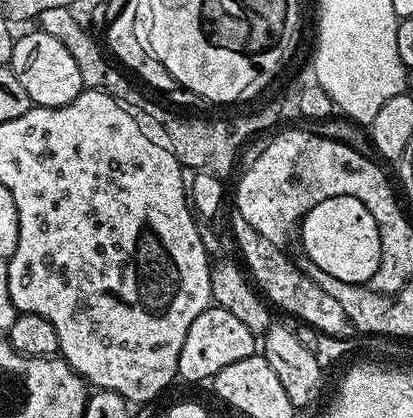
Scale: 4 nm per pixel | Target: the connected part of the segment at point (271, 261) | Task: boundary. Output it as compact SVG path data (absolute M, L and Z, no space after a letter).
M235 212L231 217L230 225L234 228L234 241L238 244L239 255L243 257L241 260L244 262L245 272L249 274L253 284L261 290L271 306L279 305L284 312L298 317L294 319L301 324L312 326L322 337L350 339L355 336L356 330L348 315L344 315L337 299L333 295L328 295L321 280L314 281L318 279L306 273L299 262L292 261L282 250L285 248L279 242L260 235L260 231L256 231L256 227L252 227L252 223L244 219L244 215Z

